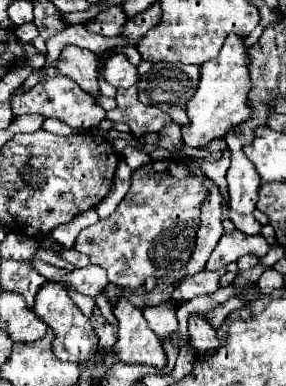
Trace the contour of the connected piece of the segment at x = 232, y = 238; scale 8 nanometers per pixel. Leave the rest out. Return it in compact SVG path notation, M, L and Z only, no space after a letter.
M239 229L223 231L223 237L219 239L217 247L213 249L213 253L207 261L207 271L219 271L243 255L263 257L267 251L269 251L269 245L261 235L249 237L249 235L241 233Z

